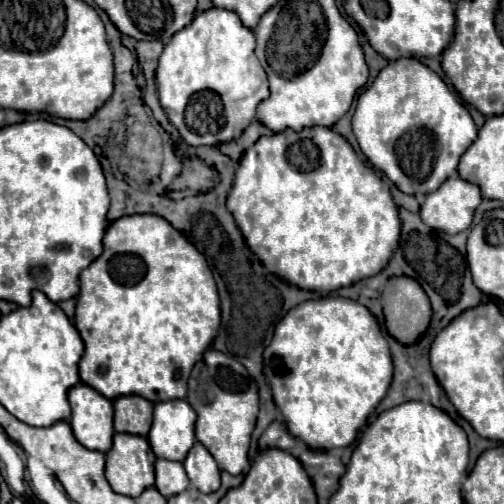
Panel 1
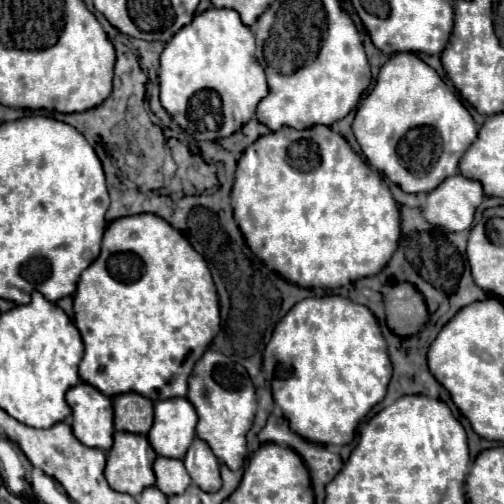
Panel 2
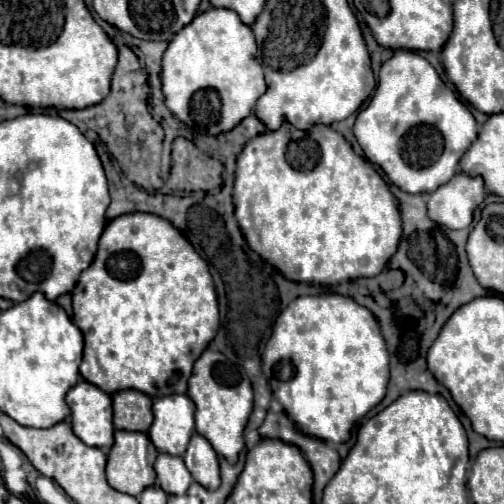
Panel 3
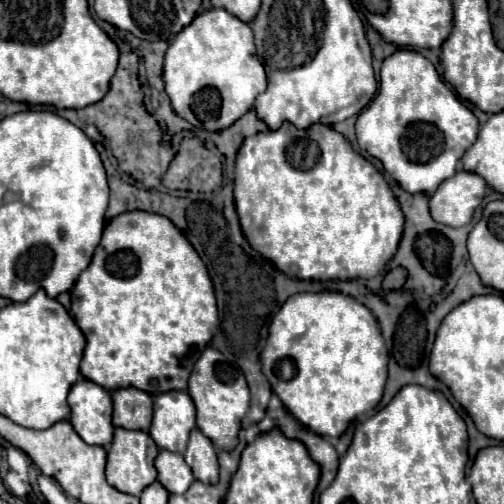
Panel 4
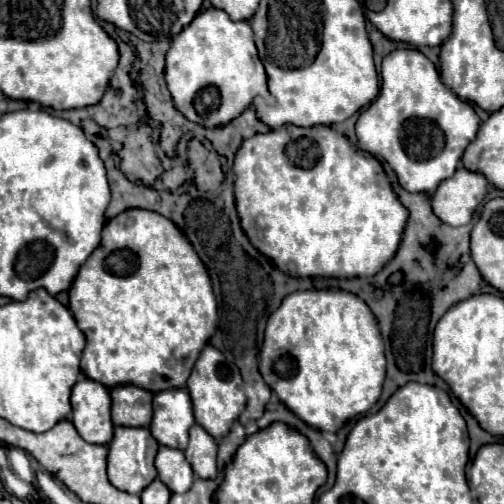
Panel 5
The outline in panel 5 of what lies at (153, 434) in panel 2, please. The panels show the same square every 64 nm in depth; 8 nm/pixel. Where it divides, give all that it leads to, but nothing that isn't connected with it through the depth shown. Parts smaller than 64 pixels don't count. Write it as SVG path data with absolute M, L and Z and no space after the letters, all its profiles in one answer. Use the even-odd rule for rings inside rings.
M170 388L154 394L154 418L150 424L152 436L160 446L188 446L188 430L194 424L192 400L184 388Z

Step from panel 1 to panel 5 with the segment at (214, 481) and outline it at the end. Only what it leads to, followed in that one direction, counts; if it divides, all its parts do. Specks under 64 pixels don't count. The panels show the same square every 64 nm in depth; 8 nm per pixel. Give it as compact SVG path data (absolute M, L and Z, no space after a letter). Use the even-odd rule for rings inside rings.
M198 424L190 428L190 444L184 450L188 464L192 464L192 470L198 478L216 478L216 440Z

